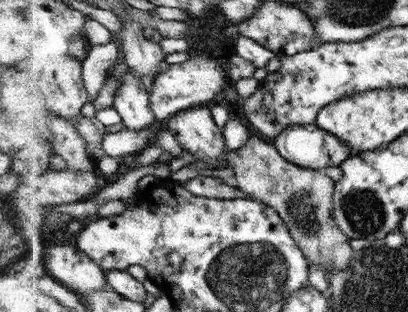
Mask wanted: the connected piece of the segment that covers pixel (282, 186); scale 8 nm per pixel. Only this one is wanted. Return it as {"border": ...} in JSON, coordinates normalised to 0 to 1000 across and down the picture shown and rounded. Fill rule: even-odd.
{"border":[[[637,436],[618,439],[608,462],[581,484],[561,481],[556,529],[574,542],[581,561],[581,599],[588,609],[603,612],[620,638],[654,651],[679,673],[696,715],[711,731],[716,760],[723,763],[725,782],[743,801],[755,837],[762,837],[767,849],[789,849],[792,862],[804,865],[801,894],[806,894],[811,875],[836,869],[860,846],[868,801],[858,792],[858,763],[831,731],[819,689],[821,580],[814,571],[784,545],[748,542],[723,529],[723,522],[706,519],[676,481],[664,452]]]}

